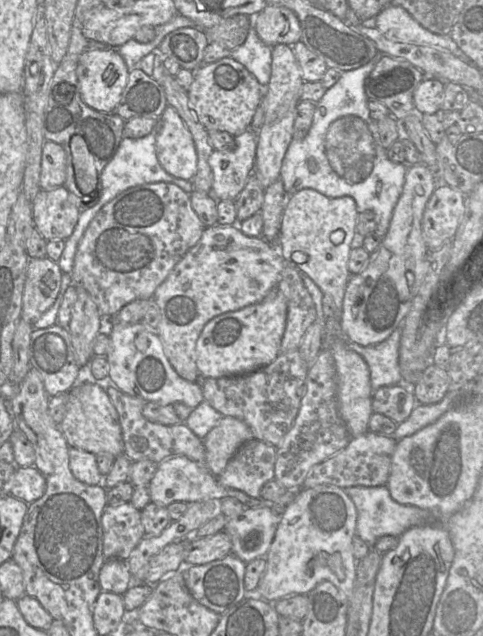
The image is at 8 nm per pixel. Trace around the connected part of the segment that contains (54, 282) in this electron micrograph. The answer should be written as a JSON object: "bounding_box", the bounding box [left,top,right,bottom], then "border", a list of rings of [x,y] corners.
{"bounding_box":[21,257,62,324],"border":[[[48,257],[29,258],[21,318],[33,324],[54,304],[60,290],[62,274],[58,263]]]}

